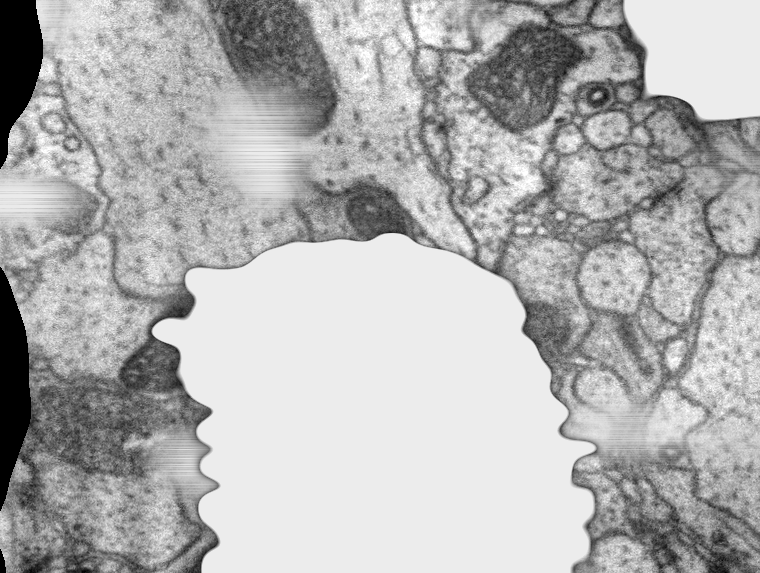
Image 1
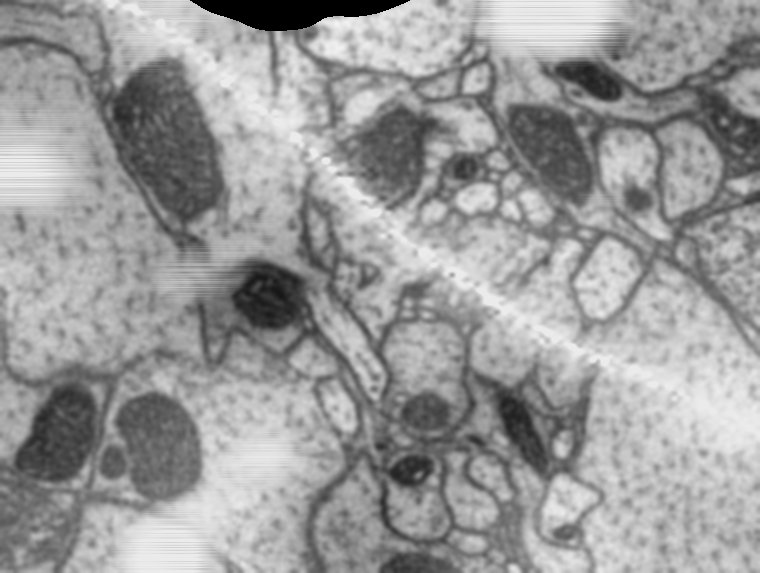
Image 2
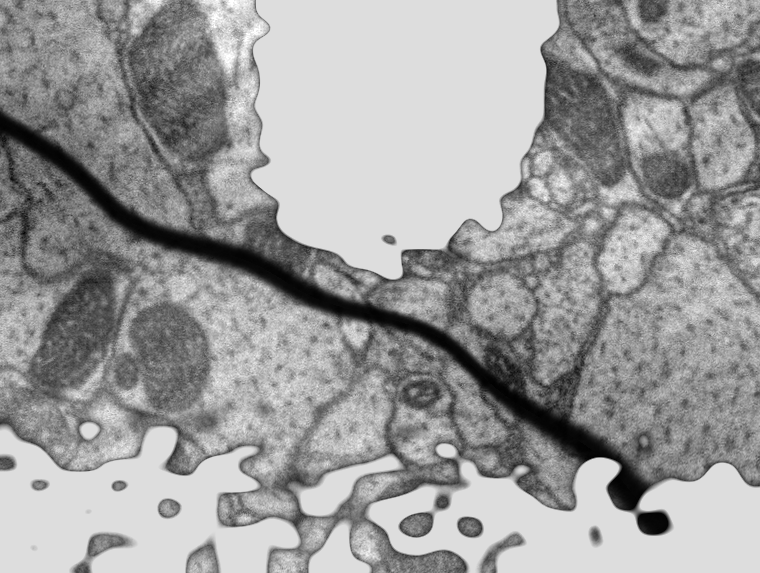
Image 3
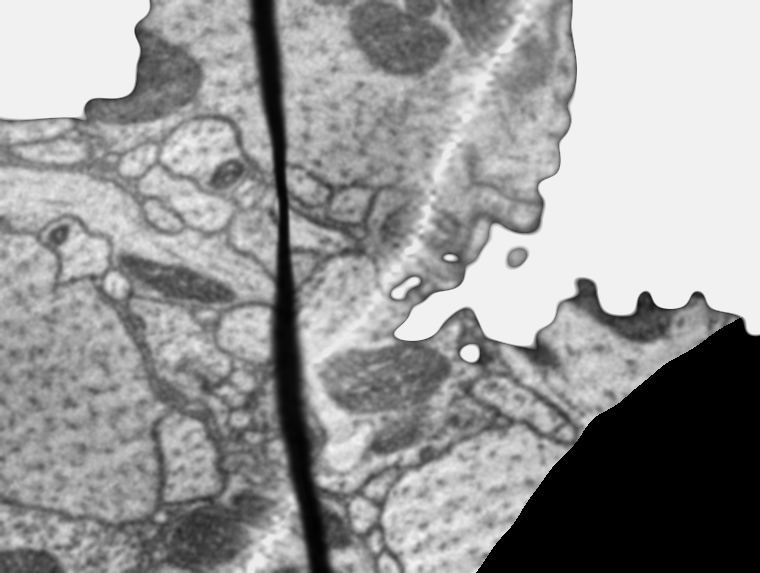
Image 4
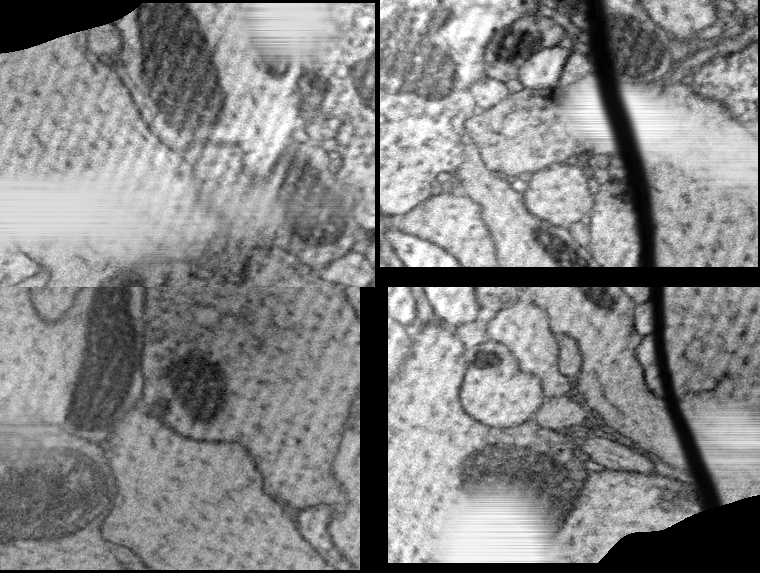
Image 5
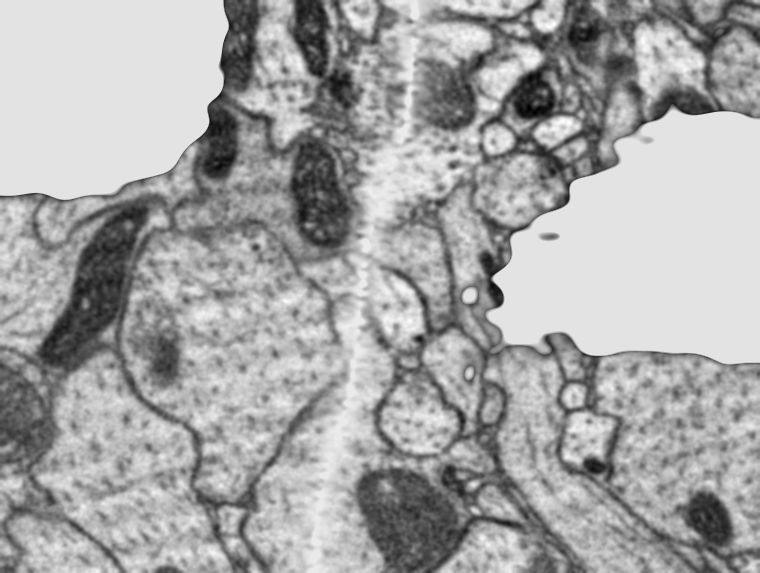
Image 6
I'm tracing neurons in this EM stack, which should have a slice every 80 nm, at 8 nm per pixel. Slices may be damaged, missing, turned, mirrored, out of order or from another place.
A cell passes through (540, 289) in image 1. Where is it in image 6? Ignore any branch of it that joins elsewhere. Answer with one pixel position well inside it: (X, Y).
(421, 252)

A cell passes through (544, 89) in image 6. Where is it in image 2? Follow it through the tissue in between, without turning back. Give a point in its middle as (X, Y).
(462, 170)

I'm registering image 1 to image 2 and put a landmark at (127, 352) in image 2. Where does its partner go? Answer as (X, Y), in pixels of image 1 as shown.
(237, 260)

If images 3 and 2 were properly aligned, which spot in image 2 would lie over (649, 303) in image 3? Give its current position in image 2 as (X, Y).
(626, 323)

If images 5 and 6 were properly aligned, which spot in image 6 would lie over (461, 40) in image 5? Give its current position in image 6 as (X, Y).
(490, 85)

